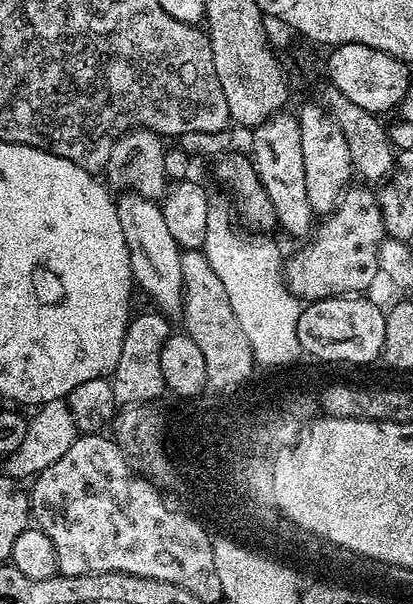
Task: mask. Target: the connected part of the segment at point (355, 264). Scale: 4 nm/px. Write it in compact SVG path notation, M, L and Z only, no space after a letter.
M351 184L344 189L330 214L318 223L315 242L303 246L285 262L287 289L304 303L319 298L359 296L374 284L379 272L379 246L385 231L381 220L379 199L374 189Z

